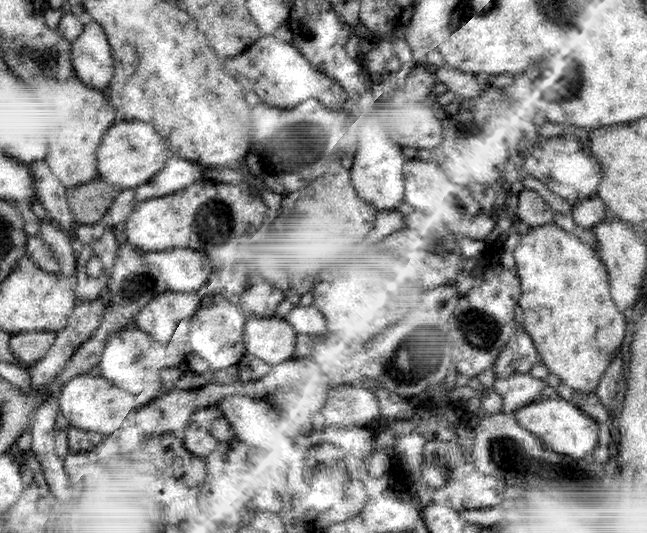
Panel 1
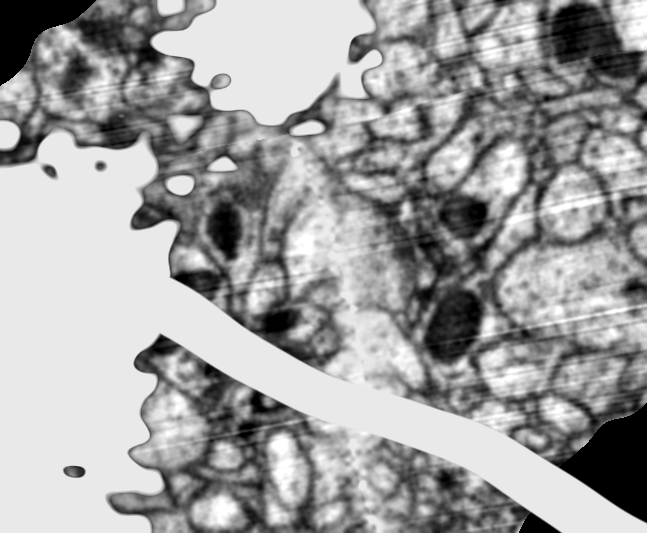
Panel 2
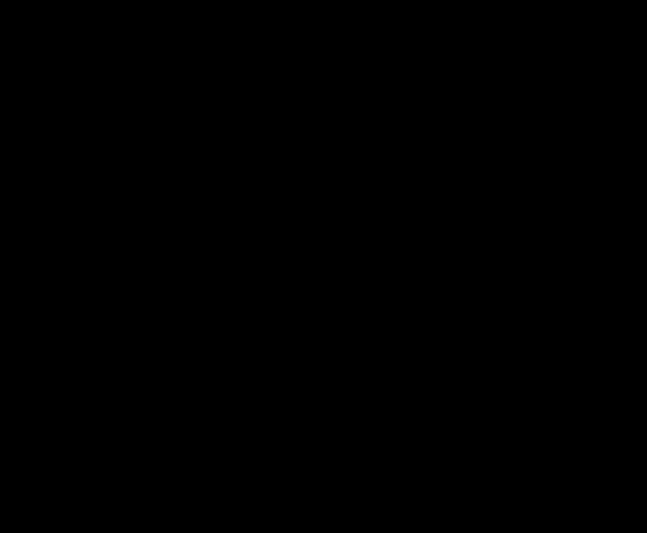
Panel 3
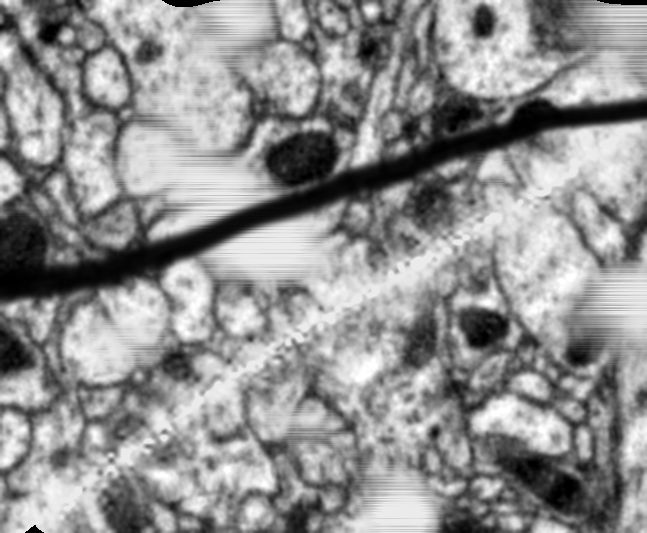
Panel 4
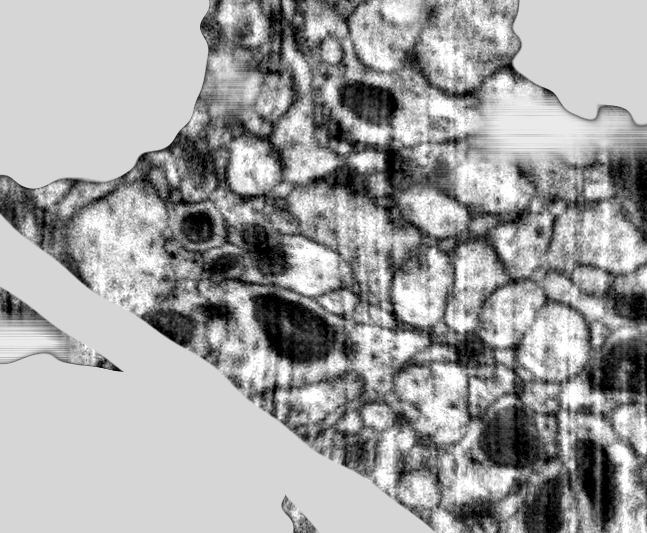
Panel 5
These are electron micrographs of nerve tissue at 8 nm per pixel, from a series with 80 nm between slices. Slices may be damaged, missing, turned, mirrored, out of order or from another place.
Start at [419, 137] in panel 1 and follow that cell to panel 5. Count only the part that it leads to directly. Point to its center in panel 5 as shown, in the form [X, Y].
[276, 94]

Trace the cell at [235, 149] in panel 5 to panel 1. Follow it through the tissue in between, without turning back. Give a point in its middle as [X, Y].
[425, 182]

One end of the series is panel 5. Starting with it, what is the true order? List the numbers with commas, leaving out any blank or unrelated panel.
5, 4, 2, 1

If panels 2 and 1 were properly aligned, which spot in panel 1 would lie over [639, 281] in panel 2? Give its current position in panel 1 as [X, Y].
[127, 51]

